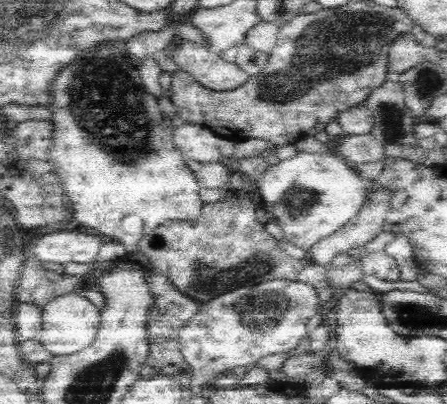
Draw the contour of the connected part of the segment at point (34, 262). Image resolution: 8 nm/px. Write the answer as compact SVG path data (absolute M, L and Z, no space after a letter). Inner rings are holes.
M36 257L25 260L23 269L16 290L17 303L33 303L42 308L61 294L75 292L73 286L84 284L84 279L80 276L63 275L57 278L49 275Z

